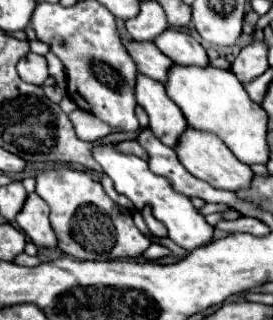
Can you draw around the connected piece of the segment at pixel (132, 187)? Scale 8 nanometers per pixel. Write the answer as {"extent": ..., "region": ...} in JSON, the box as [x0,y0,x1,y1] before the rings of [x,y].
{"extent":[93,144,215,252],"region":[[[99,144],[99,146],[93,150],[93,156],[95,156],[95,160],[101,164],[103,172],[113,180],[115,190],[117,190],[119,194],[127,196],[127,198],[135,204],[135,208],[149,206],[151,212],[153,212],[153,216],[167,226],[169,238],[171,238],[175,244],[179,244],[181,248],[185,248],[187,252],[191,252],[193,248],[199,248],[199,246],[205,246],[205,244],[211,242],[215,228],[213,228],[211,224],[207,224],[205,216],[191,204],[189,198],[185,198],[185,196],[173,192],[171,184],[169,184],[165,178],[153,174],[153,172],[149,170],[149,166],[147,166],[145,160],[141,160],[141,158],[137,158],[137,156],[119,154],[119,152],[115,152],[115,150],[111,148],[111,144]]]}

